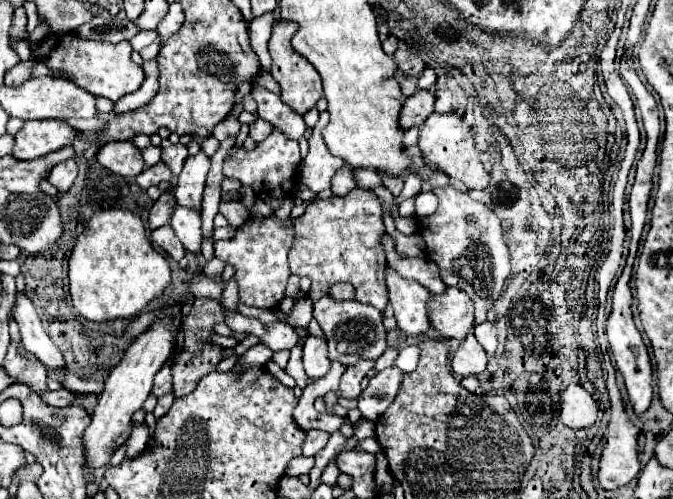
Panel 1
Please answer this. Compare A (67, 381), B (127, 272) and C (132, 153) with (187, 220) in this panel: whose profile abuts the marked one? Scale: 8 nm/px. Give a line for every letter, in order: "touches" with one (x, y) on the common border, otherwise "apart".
A: apart
B: apart
C: apart

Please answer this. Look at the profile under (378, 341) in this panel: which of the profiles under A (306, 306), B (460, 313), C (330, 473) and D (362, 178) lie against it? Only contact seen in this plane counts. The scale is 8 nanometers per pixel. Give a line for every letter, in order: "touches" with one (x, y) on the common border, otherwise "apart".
A: touches (312, 310)
B: apart
C: apart
D: apart

